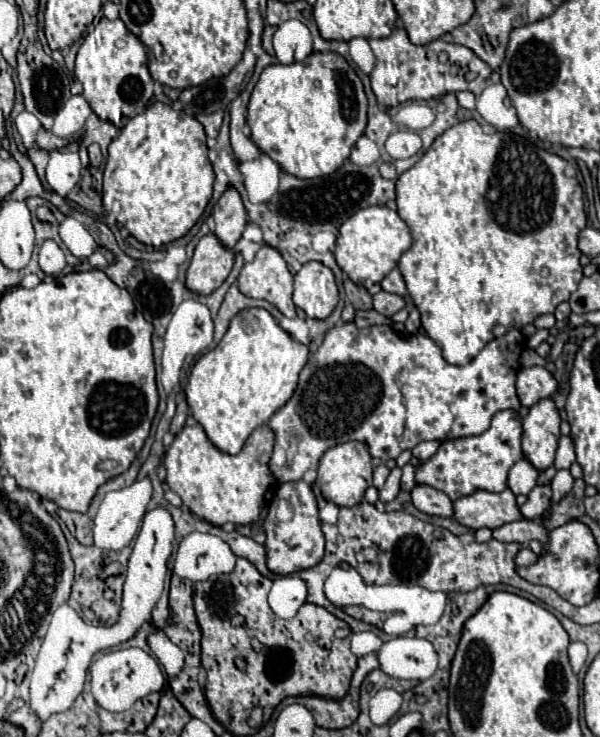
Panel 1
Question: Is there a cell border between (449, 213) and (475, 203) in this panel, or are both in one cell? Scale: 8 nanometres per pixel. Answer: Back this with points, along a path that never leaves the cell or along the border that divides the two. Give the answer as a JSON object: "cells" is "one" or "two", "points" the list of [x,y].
{"cells":"one","points":[[460,202]]}

